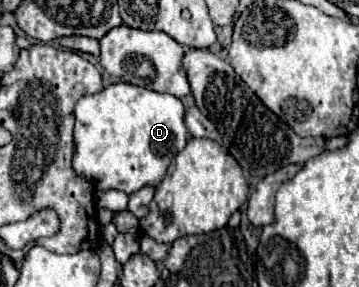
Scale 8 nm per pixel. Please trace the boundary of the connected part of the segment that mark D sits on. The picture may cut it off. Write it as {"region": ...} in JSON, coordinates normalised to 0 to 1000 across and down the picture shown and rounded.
{"region":[[[343,282],[281,324],[231,331],[209,366],[203,596],[248,624],[270,666],[326,659],[365,679],[404,645],[437,652],[471,568],[521,498],[510,394],[510,359],[487,331]]]}

